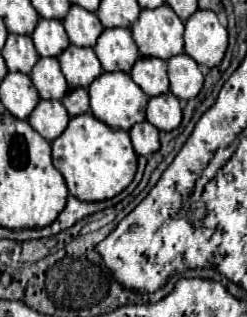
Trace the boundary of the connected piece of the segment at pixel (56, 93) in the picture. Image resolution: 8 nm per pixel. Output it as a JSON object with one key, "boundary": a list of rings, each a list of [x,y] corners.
{"boundary":[[[39,58],[31,70],[31,80],[43,100],[61,100],[69,92],[57,58]]]}

